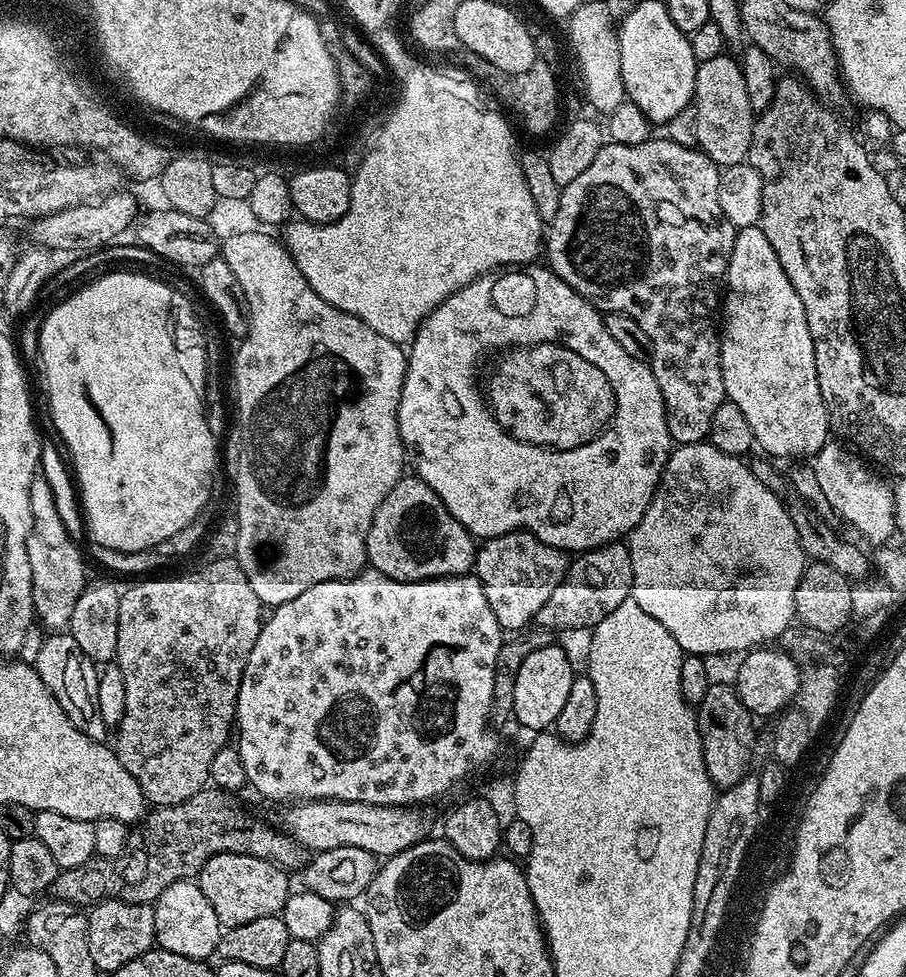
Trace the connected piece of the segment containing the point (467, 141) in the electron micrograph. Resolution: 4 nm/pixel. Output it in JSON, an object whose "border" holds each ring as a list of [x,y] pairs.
{"border":[[[406,90],[403,104],[397,109],[396,116],[393,116],[391,124],[388,124],[387,131],[383,134],[383,139],[379,147],[368,156],[367,163],[364,163],[363,171],[360,171],[356,188],[353,190],[355,196],[352,202],[352,211],[348,215],[343,215],[329,224],[315,224],[309,220],[293,218],[283,225],[282,243],[288,249],[298,270],[302,270],[302,278],[310,282],[310,290],[318,294],[330,306],[366,322],[370,330],[378,330],[382,338],[390,338],[390,342],[401,346],[411,345],[415,338],[420,324],[428,317],[432,311],[447,296],[462,290],[470,282],[474,282],[485,274],[495,273],[497,270],[507,269],[509,266],[528,266],[533,263],[536,255],[541,255],[542,245],[546,240],[546,224],[541,220],[538,210],[534,207],[534,197],[530,195],[529,188],[526,187],[526,178],[522,178],[522,166],[520,165],[520,152],[518,148],[508,148],[508,146],[518,146],[508,144],[510,138],[502,132],[502,126],[496,124],[484,124],[482,118],[478,120],[464,120],[466,116],[460,112],[464,106],[426,106],[426,90]]]}

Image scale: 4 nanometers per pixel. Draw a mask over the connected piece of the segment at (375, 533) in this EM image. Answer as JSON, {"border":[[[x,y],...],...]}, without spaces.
{"border":[[[405,474],[400,481],[382,498],[382,506],[374,514],[374,522],[370,522],[370,534],[366,534],[366,550],[368,564],[384,576],[394,578],[398,582],[418,582],[419,580],[437,580],[443,576],[467,576],[476,567],[476,550],[478,544],[471,534],[446,510],[442,498],[426,486],[426,482],[415,474]]]}

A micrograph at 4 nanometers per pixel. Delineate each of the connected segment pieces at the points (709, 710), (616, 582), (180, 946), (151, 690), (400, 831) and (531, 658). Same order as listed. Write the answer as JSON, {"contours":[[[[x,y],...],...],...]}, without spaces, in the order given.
{"contours":[[[[709,683],[695,709],[698,730],[702,738],[702,754],[706,762],[706,774],[717,789],[734,786],[743,776],[749,775],[748,763],[752,760],[752,747],[756,744],[756,728],[751,712],[742,706],[735,687],[731,683]]],[[[624,542],[605,544],[591,552],[581,552],[569,563],[568,573],[558,582],[550,602],[538,610],[535,623],[553,634],[576,632],[579,628],[595,628],[606,614],[622,606],[632,595],[632,567],[628,545]]],[[[192,880],[174,882],[174,886],[166,886],[166,890],[162,890],[154,902],[156,944],[174,954],[207,961],[208,956],[216,956],[221,931],[218,914],[214,914],[214,906],[206,902],[206,894],[202,894],[199,883]]],[[[234,558],[218,562],[205,563],[197,572],[192,572],[189,576],[172,576],[169,580],[148,580],[152,578],[144,578],[141,584],[132,584],[126,587],[120,593],[120,605],[118,606],[118,650],[116,651],[115,663],[122,670],[122,678],[126,678],[126,714],[122,714],[122,722],[115,729],[116,744],[114,743],[114,751],[118,762],[122,762],[122,766],[126,766],[126,770],[130,770],[130,774],[134,778],[134,782],[138,782],[138,786],[142,790],[145,801],[152,806],[163,806],[165,804],[177,804],[178,802],[186,802],[186,798],[194,798],[194,794],[198,794],[209,783],[208,775],[210,774],[210,766],[214,762],[218,750],[229,747],[230,740],[228,735],[233,735],[234,725],[236,722],[236,699],[238,698],[238,690],[242,682],[242,674],[246,670],[246,662],[250,658],[250,650],[254,650],[254,642],[258,642],[258,634],[260,633],[260,625],[262,623],[262,605],[258,594],[254,594],[254,589],[250,587],[250,578],[246,578],[246,574],[242,570],[242,566]]],[[[304,800],[296,802],[284,816],[283,827],[309,853],[338,850],[338,846],[359,846],[377,858],[397,856],[402,850],[429,839],[432,820],[420,806],[378,806],[349,800]]],[[[554,642],[550,646],[542,646],[542,650],[534,650],[518,666],[518,674],[514,678],[514,706],[512,716],[524,728],[529,728],[529,733],[539,734],[551,729],[556,723],[558,714],[562,714],[562,706],[566,706],[566,697],[570,695],[570,682],[574,675],[572,660],[559,648],[559,643]]]]}

